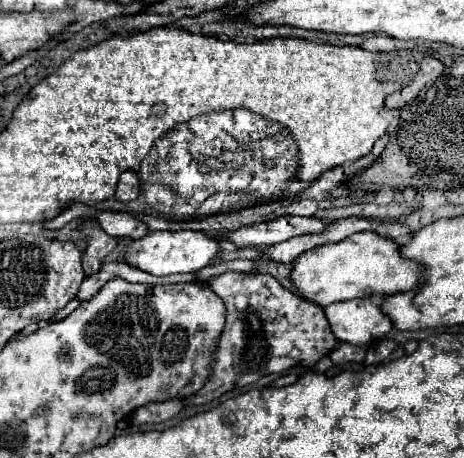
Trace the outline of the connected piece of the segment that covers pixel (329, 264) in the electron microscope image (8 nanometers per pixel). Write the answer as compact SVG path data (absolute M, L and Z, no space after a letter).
M375 231L353 233L339 243L319 245L299 255L291 271L293 283L303 297L327 307L337 301L361 299L371 295L393 295L419 287L425 281L425 271L413 259L401 255L401 245Z

